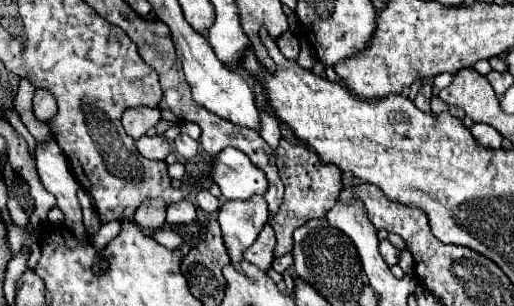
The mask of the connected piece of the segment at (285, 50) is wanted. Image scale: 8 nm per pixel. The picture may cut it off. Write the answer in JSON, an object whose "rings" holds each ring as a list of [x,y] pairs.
{"rings":[[[286,31],[284,35],[280,35],[280,41],[276,41],[278,47],[280,47],[280,53],[290,59],[290,61],[296,61],[298,59],[298,53],[300,53],[300,43],[298,39],[294,37],[294,33]]]}

